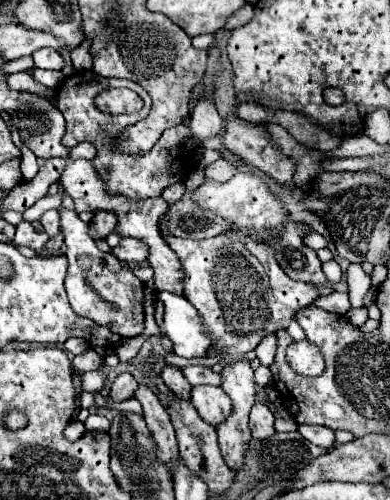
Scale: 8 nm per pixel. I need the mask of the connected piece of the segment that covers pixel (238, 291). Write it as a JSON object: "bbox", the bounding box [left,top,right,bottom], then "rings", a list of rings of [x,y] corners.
{"bbox":[160,172,318,470],"rings":[[[238,172],[228,182],[216,182],[204,178],[204,182],[192,194],[196,206],[210,210],[230,224],[228,230],[214,238],[190,240],[178,238],[168,232],[168,218],[160,220],[160,230],[164,232],[166,244],[178,256],[184,270],[184,298],[198,310],[202,318],[204,332],[212,340],[212,348],[220,356],[222,366],[222,384],[220,388],[232,400],[232,412],[222,424],[216,426],[218,444],[226,464],[232,470],[242,468],[242,456],[246,444],[250,442],[248,430],[248,412],[254,400],[254,378],[248,362],[240,362],[234,356],[244,356],[254,350],[260,340],[270,334],[286,328],[296,312],[304,306],[310,306],[318,292],[312,284],[290,280],[274,258],[274,248],[266,240],[260,240],[260,234],[280,236],[282,226],[292,222],[286,204],[270,192],[268,184],[254,172]]]}

